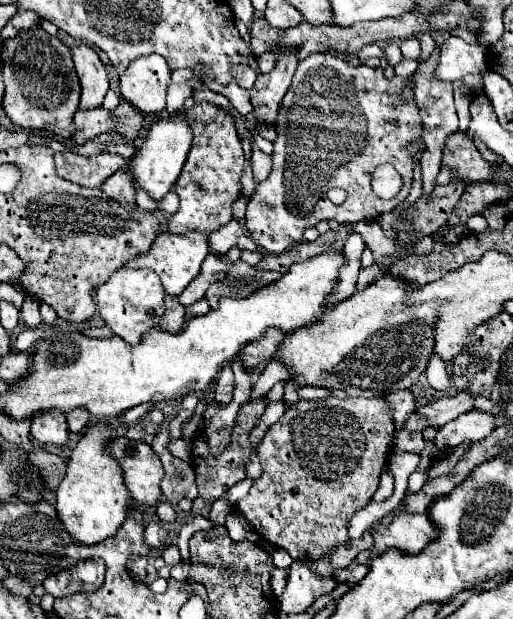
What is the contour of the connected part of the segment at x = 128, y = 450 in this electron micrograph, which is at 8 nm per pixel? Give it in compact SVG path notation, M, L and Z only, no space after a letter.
M118 437L108 445L108 451L118 459L118 465L122 465L130 497L142 505L156 505L162 497L160 481L164 477L164 467L152 447L144 441Z

